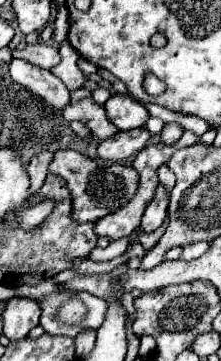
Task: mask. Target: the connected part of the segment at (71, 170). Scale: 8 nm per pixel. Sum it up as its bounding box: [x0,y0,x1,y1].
[48,151,138,223]

